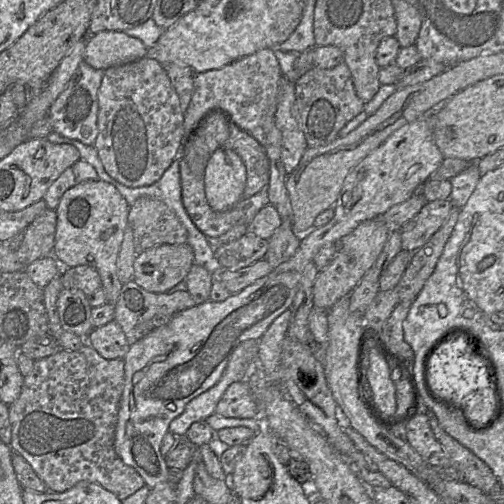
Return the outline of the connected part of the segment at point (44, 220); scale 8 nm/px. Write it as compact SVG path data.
M46 209L23 231L21 245L15 250L18 259L28 266L37 259L53 255L57 225L55 210Z

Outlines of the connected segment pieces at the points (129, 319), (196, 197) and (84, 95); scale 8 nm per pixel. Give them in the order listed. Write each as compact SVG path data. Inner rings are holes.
M134 280L123 284L115 303L114 320L118 322L131 346L150 332L167 324L177 313L192 308L197 303L188 291L152 293L140 287Z
M220 110L206 115L198 127L187 135L179 154L182 202L195 226L206 237L218 237L226 233L232 228L232 223L237 220L238 213L242 211L240 209L231 210L235 205L225 211L214 211L207 202L204 184L205 169L211 155L218 148L233 150L245 165L246 185L242 199L250 198L258 193L264 185L268 184L270 176L269 159L260 138L241 130Z
M84 60L80 62L65 89L49 108L48 118L53 132L78 140L85 145L94 145L98 135L98 90L104 71L89 66Z

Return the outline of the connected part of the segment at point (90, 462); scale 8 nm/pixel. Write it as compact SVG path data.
M85 342L79 350L68 351L61 349L51 356L35 360L32 371L24 377L24 383L19 397L9 405L9 420L11 423L10 447L14 453L21 455L29 463L37 476L46 485L48 489L47 492L62 493L72 488L80 481L89 481L101 485L123 501L146 484L144 479L134 468L126 465L122 461L114 448L116 422L123 388L124 359L105 359L87 342Z

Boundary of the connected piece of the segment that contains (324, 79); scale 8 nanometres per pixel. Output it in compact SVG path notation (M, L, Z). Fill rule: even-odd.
M345 63L331 69L312 68L295 82L295 110L308 147L325 146L338 138L339 131L363 112L351 72Z

